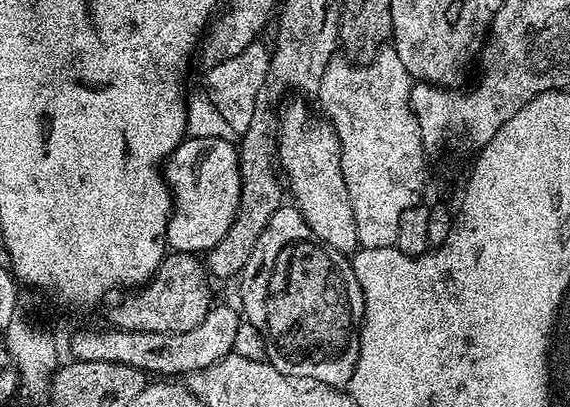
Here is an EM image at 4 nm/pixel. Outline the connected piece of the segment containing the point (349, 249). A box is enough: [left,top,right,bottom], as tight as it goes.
[278,102,359,256]

